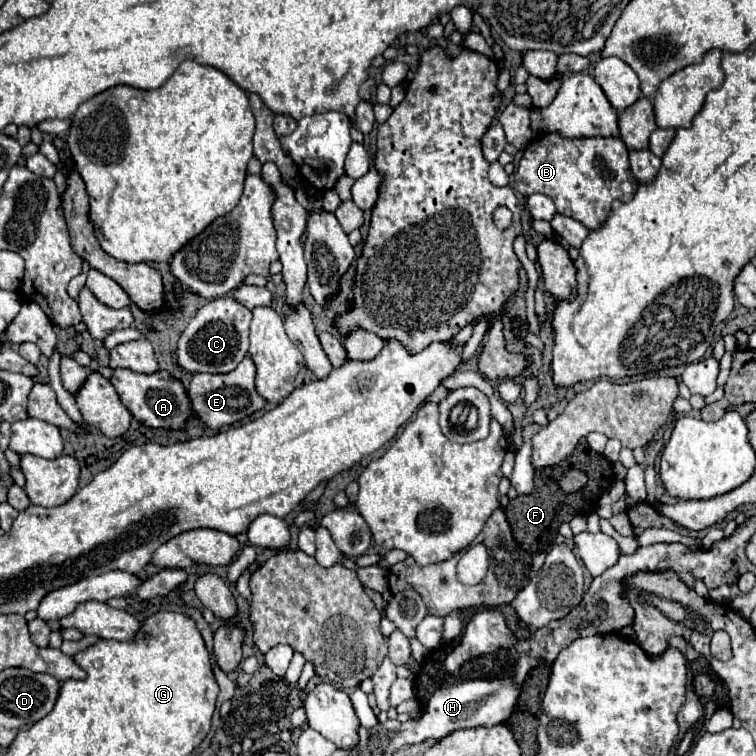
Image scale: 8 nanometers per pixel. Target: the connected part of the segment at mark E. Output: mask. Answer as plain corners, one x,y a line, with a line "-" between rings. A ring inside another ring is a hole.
249,355
229,373
195,373
187,393
191,397
195,415
211,429
243,421
245,417
251,417
255,411
263,409
267,403
255,391
255,363

